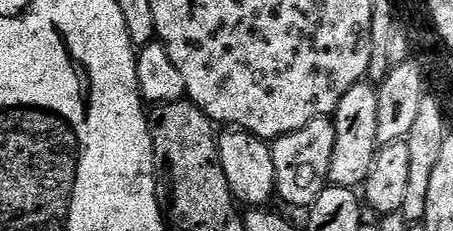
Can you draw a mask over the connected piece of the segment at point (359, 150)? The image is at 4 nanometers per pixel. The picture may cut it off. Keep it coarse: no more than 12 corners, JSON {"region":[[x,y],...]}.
{"region":[[377,87],[347,89],[332,116],[329,183],[360,188],[379,150]]}

